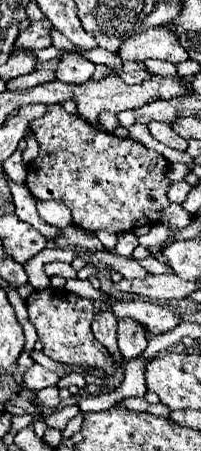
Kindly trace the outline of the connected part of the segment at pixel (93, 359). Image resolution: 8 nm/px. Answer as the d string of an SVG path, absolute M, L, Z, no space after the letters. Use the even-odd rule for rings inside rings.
M50 286L50 288L44 288L44 290L34 290L26 298L26 308L28 308L28 320L36 328L38 338L44 346L42 352L48 358L52 358L56 362L64 362L64 364L74 362L74 364L94 366L96 370L102 370L104 376L112 376L118 370L118 366L110 358L108 350L92 334L94 316L96 316L96 313L105 310L103 302L80 298L72 292L68 292L66 288L58 290L58 288Z

